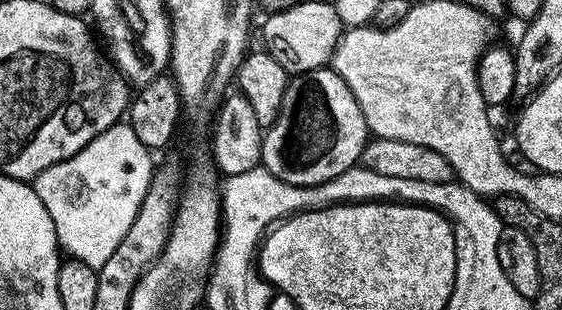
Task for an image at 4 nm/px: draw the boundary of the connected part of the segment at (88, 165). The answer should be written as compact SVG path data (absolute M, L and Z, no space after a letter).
M117 123L111 125L106 131L102 131L78 155L66 159L62 163L54 163L46 171L36 176L34 188L38 199L42 199L42 207L50 211L50 219L54 219L54 231L56 239L60 243L61 250L69 258L86 263L90 268L99 270L106 263L115 248L122 243L123 237L130 231L131 224L142 207L143 197L150 187L154 172L153 154L134 135L131 125Z

